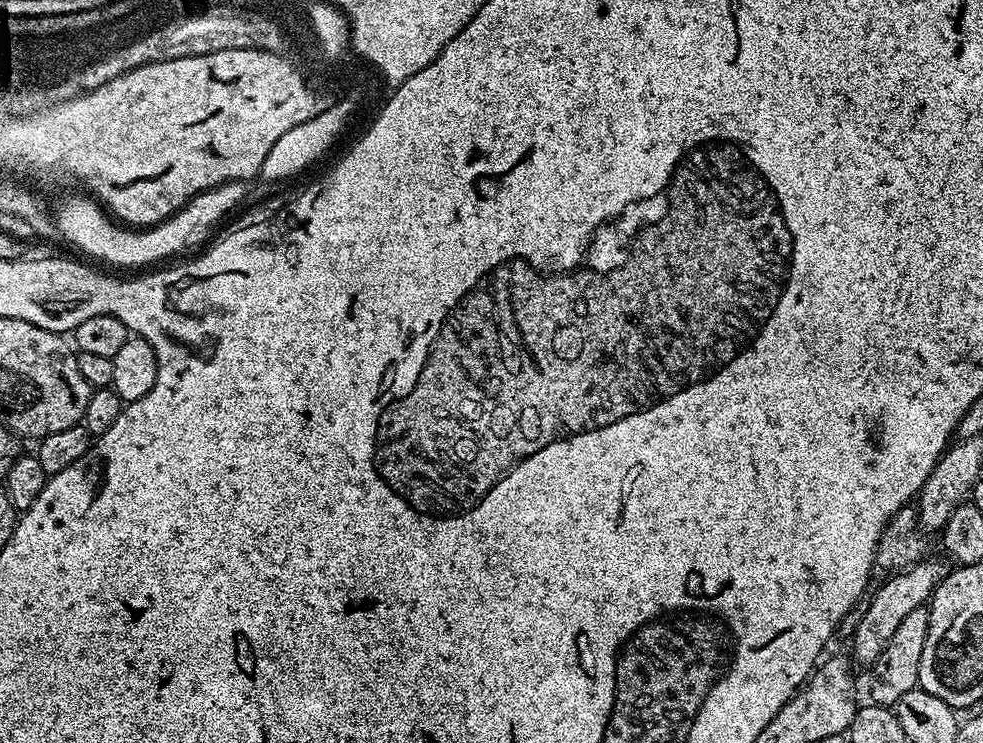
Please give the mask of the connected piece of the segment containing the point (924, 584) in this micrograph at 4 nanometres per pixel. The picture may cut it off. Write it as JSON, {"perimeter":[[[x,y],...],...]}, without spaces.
{"perimeter":[[[921,558],[911,564],[909,568],[889,575],[892,577],[876,593],[874,593],[875,591],[871,593],[872,601],[866,604],[862,618],[850,637],[850,643],[852,643],[850,656],[857,665],[859,665],[858,663],[865,664],[865,666],[875,664],[882,654],[882,650],[886,650],[886,642],[890,642],[890,638],[894,638],[894,630],[898,630],[898,625],[906,619],[906,614],[910,614],[910,610],[925,607],[931,601],[932,592],[944,581],[950,568],[949,565],[946,566],[939,564],[936,560],[928,559]]]}

